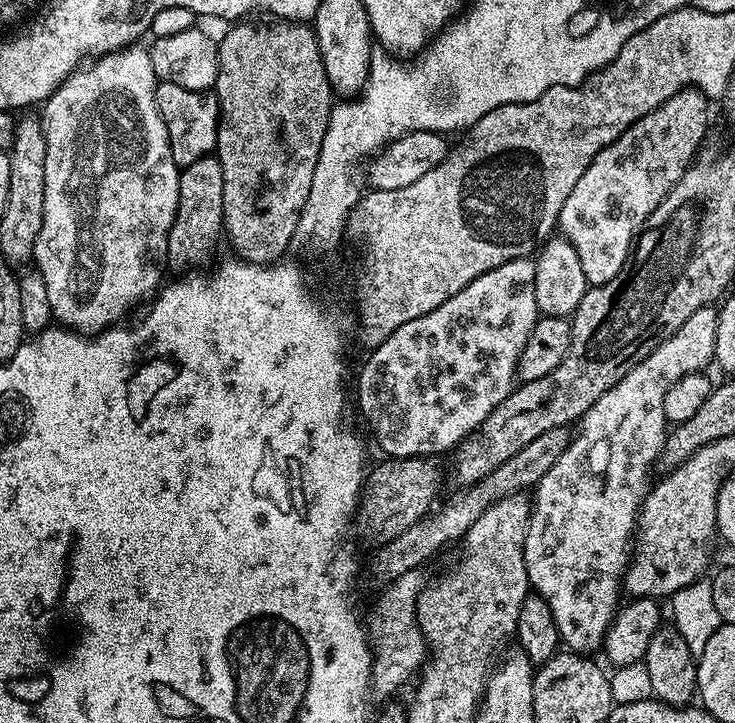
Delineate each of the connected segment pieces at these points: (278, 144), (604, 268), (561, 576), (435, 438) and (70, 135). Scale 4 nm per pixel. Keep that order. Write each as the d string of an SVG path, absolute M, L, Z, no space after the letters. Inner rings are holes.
M277 19L276 24L244 24L248 22L236 22L231 25L229 33L226 34L226 38L223 38L218 45L218 74L216 75L216 82L214 85L214 95L218 106L220 107L220 125L218 126L218 138L216 139L216 151L215 155L218 157L220 165L222 166L222 202L224 203L224 226L222 229L223 235L228 236L228 240L232 243L232 248L237 257L241 260L248 260L252 264L271 264L279 261L281 257L285 255L284 251L287 250L291 244L294 244L296 240L296 227L300 221L300 215L302 210L306 206L306 198L310 198L310 182L314 182L314 166L318 166L318 154L322 150L322 138L326 138L326 126L328 125L328 119L332 113L332 105L334 103L334 93L330 82L326 78L326 66L322 66L322 54L320 53L320 47L316 41L316 33L307 23L297 22L295 20L281 20Z
M684 88L674 94L603 148L570 190L558 228L578 252L589 285L610 282L622 270L647 220L657 215L666 194L697 159L696 151L708 132L708 104L709 97L697 88Z
M712 306L702 310L694 310L694 314L690 314L690 318L686 318L686 322L682 322L682 326L678 326L678 330L674 335L663 340L649 356L642 358L642 362L638 362L638 366L634 366L634 370L630 370L630 374L626 374L626 378L622 378L613 388L606 390L606 394L602 394L602 398L598 398L598 402L594 402L594 406L590 406L590 410L586 410L584 417L579 420L578 429L580 428L580 433L577 436L575 433L569 439L566 450L554 462L554 466L550 466L550 470L546 470L546 474L542 474L542 478L534 486L536 497L533 495L530 500L532 513L528 516L528 532L524 535L524 565L526 566L526 574L528 575L531 591L535 595L541 596L546 602L546 606L550 606L550 614L554 614L554 622L558 626L561 645L567 651L592 654L595 648L597 651L603 645L604 635L608 633L608 627L612 625L612 617L616 615L618 605L621 603L622 581L624 572L628 568L630 553L634 548L634 533L638 527L640 508L644 505L644 498L648 495L650 487L648 471L653 471L656 459L660 457L660 451L664 445L666 435L666 421L664 419L666 390L670 390L670 386L674 386L674 382L678 382L678 378L682 378L686 374L704 372L707 369L707 364L711 365L713 363L714 338L718 330L716 313L717 309Z
M520 256L516 260L506 262L470 282L458 294L451 296L442 306L430 310L430 314L422 314L422 318L414 318L414 322L406 322L390 334L376 348L367 353L368 361L364 364L364 369L360 372L360 412L364 415L364 420L368 423L370 431L376 435L376 440L380 443L383 455L388 458L401 460L411 456L435 457L436 452L451 453L457 444L460 444L465 437L469 436L473 430L480 427L482 422L486 422L488 415L512 393L514 385L517 383L516 364L520 360L520 355L528 339L532 336L532 325L538 319L538 309L534 298L534 274L536 273L536 261L528 256Z
M129 46L116 52L107 52L105 56L97 56L91 62L76 69L66 77L42 105L44 116L39 117L44 127L46 138L46 198L42 214L42 230L38 230L36 245L32 251L35 271L42 274L42 282L46 282L46 294L50 298L50 310L57 325L79 332L81 336L94 336L97 332L119 325L120 320L135 304L143 305L161 287L160 264L168 258L168 231L178 210L178 182L180 169L174 162L174 154L170 150L170 138L166 130L166 122L162 122L162 114L158 114L156 105L157 78L154 74L152 53L147 47Z

